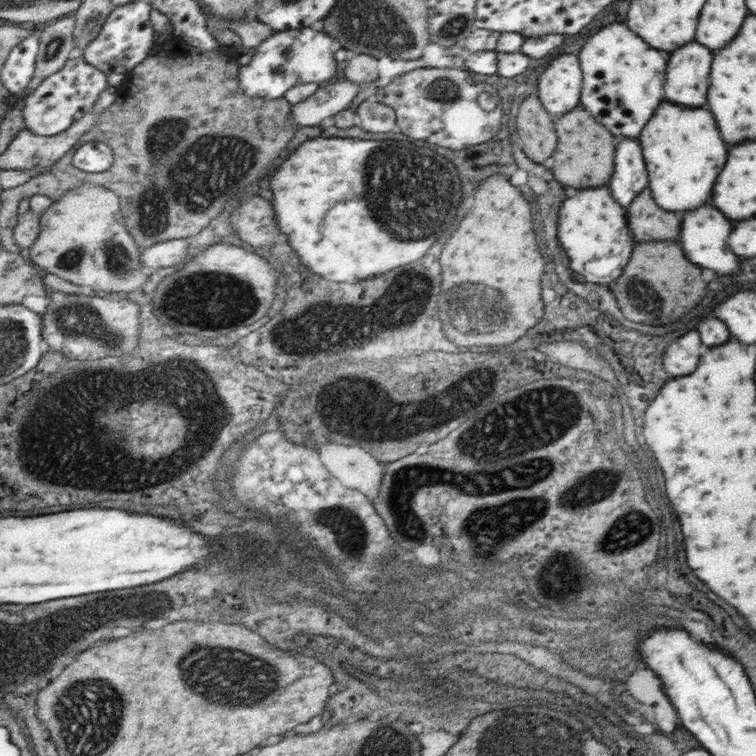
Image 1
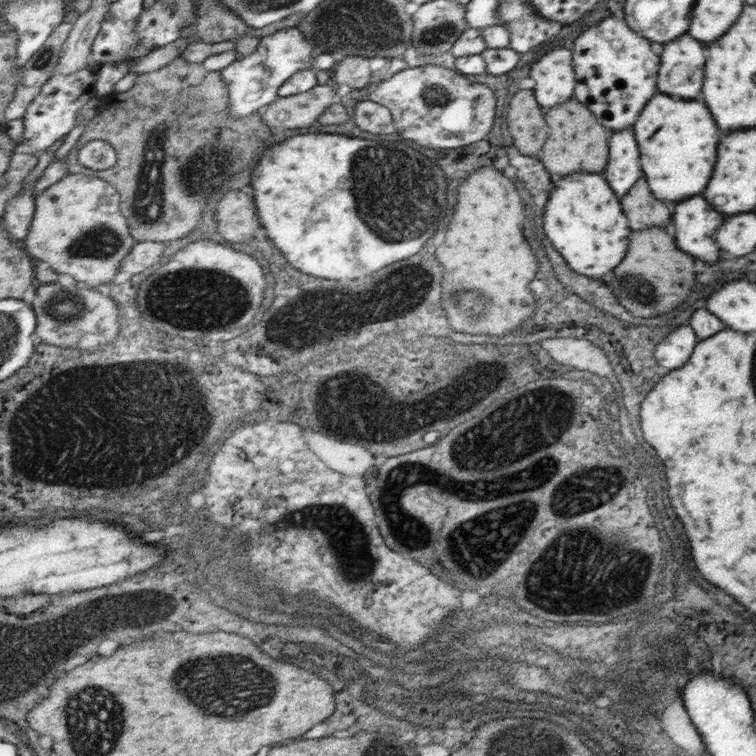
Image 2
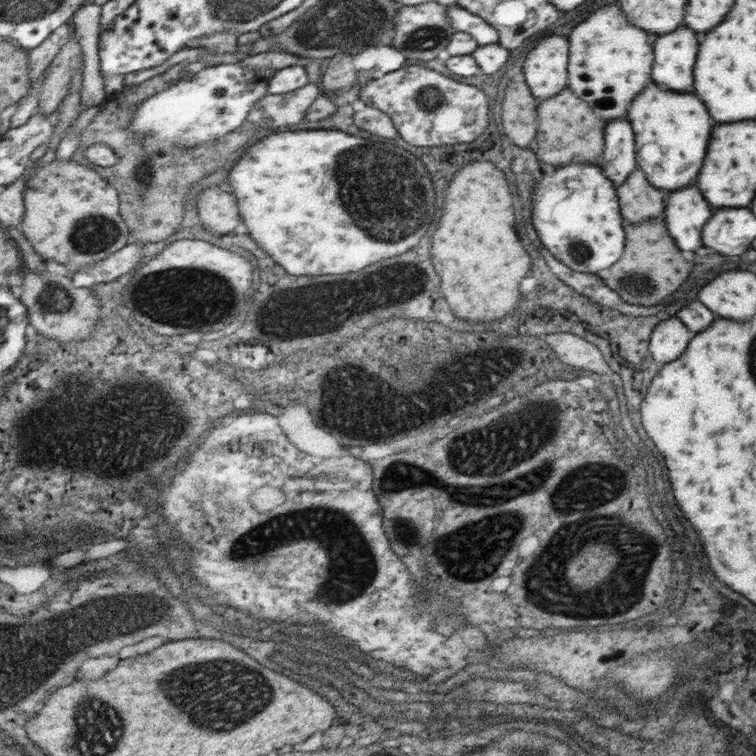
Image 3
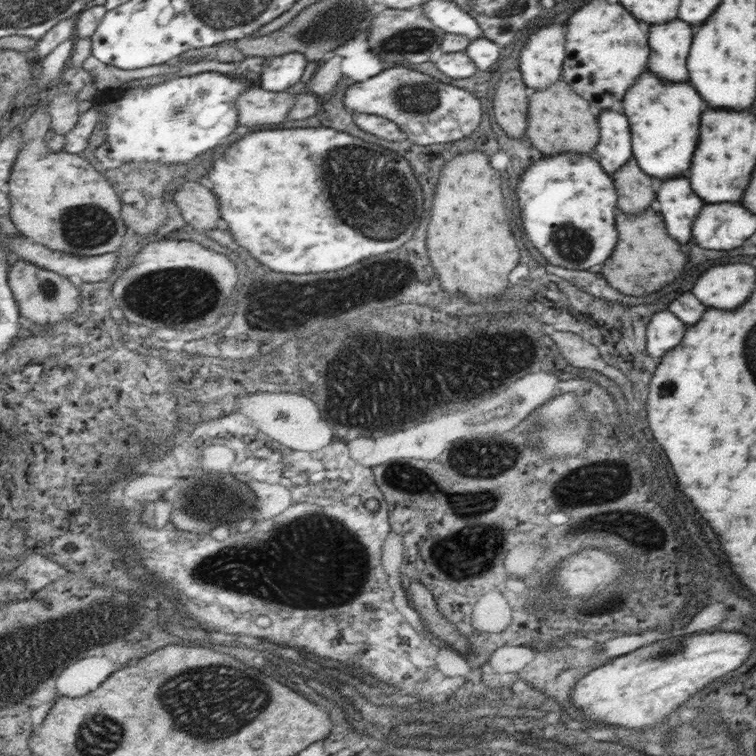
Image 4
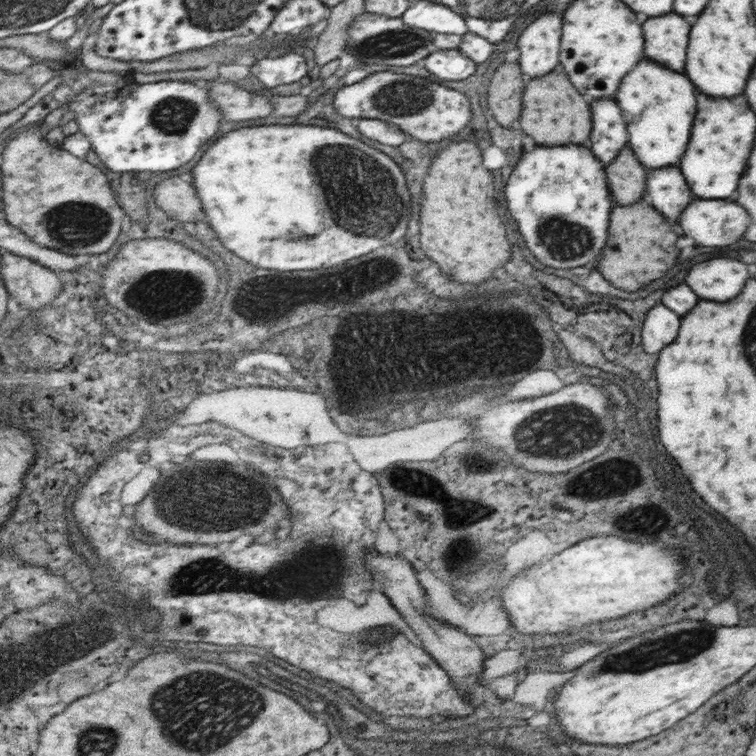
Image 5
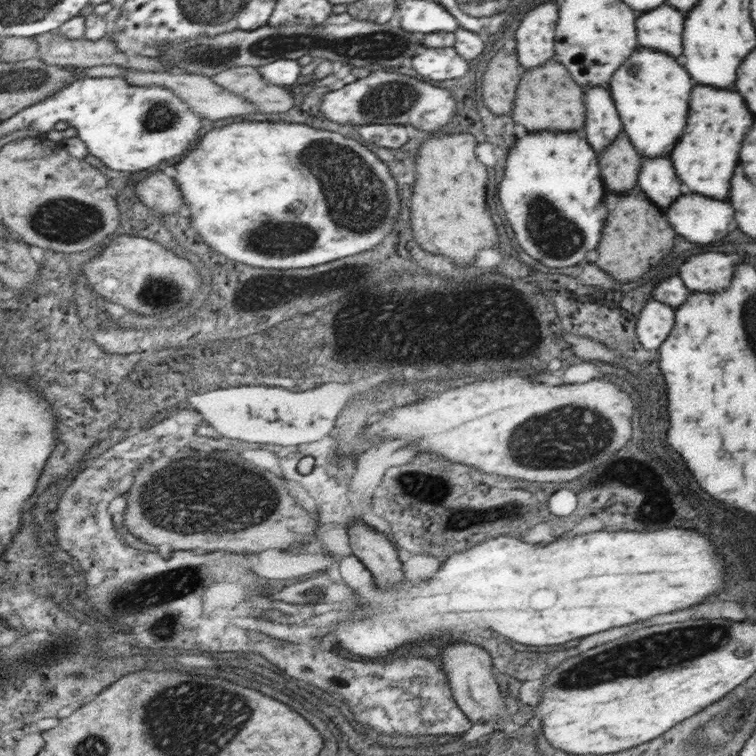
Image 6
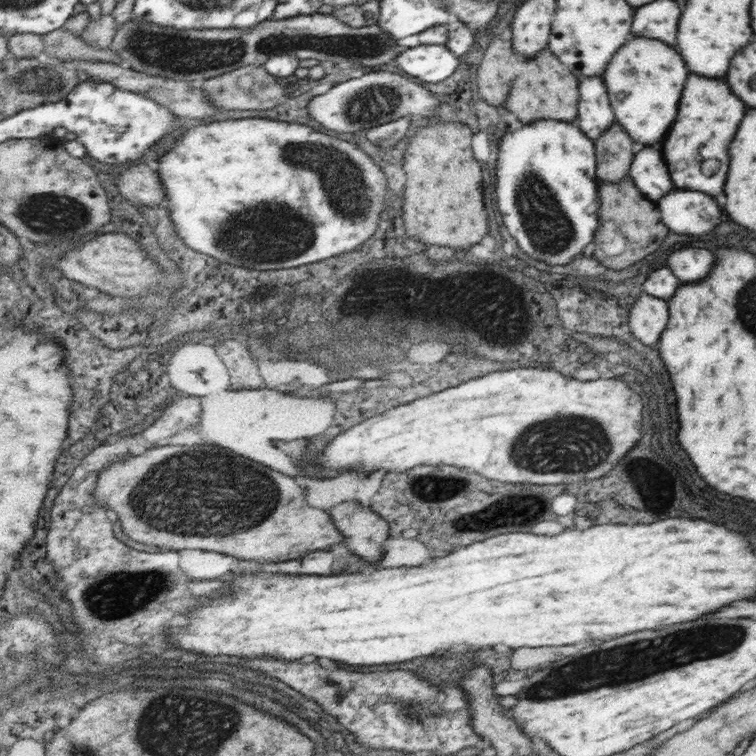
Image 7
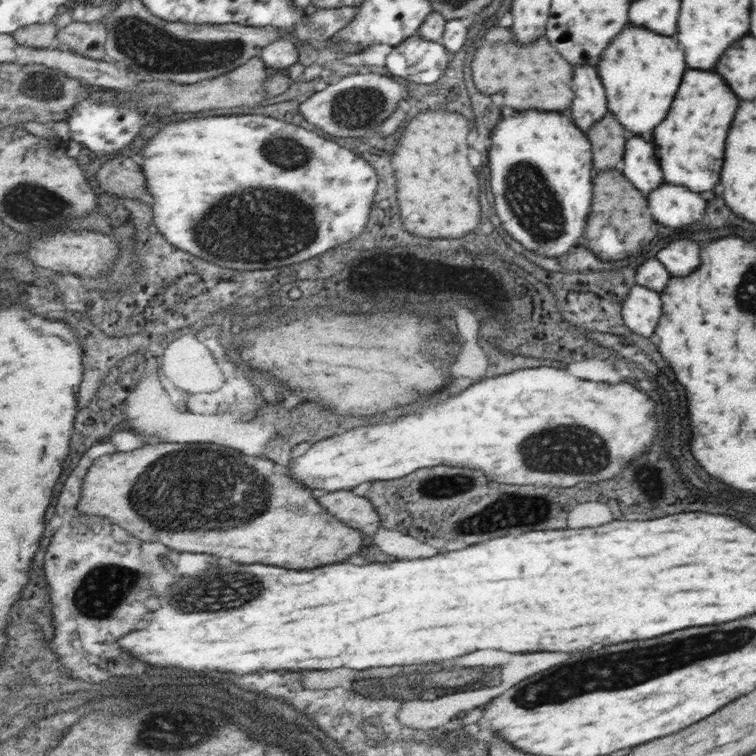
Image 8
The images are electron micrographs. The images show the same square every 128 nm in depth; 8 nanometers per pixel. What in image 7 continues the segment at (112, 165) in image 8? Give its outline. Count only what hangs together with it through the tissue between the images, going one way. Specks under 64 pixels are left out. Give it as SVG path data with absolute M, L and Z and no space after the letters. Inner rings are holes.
M128 166L124 174L120 174L116 185L120 187L122 195L136 203L156 208L168 200L168 191L162 181L159 170L150 166Z

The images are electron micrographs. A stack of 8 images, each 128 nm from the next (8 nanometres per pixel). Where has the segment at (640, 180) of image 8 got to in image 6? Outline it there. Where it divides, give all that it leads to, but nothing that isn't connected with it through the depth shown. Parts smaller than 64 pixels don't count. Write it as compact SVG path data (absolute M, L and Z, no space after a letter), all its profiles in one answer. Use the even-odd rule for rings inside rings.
M698 84L698 92L694 92L694 112L690 112L690 132L686 132L682 148L678 148L678 152L670 156L676 172L672 168L672 162L666 158L646 160L646 168L642 168L642 192L646 192L646 196L650 196L650 200L654 200L654 204L662 208L668 208L682 196L682 184L686 184L688 190L696 194L724 200L730 194L734 164L738 164L740 160L740 142L744 140L752 124L754 116L750 114L740 94Z

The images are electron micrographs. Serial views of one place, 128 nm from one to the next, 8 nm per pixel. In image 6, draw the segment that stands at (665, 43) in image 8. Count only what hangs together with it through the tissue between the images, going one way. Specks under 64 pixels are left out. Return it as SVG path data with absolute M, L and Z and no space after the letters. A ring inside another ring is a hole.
M642 48L614 80L614 88L608 88L616 104L617 111L622 112L622 124L626 136L634 140L634 148L646 158L668 156L674 146L680 142L680 136L686 128L688 118L688 100L692 94L694 82L690 74L670 56Z

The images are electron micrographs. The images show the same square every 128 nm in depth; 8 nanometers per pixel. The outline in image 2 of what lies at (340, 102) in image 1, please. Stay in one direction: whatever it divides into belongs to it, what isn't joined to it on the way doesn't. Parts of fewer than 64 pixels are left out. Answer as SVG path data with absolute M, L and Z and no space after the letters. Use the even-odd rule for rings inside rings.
M318 85L310 92L281 97L261 110L267 124L280 124L286 128L310 128L320 122L320 116L330 104L339 102L332 86Z

